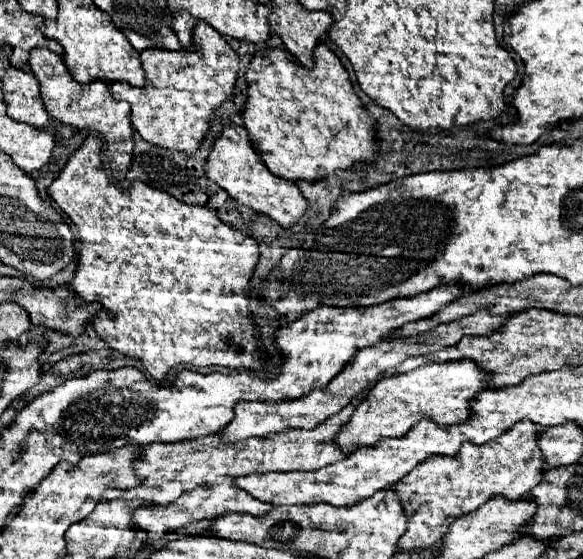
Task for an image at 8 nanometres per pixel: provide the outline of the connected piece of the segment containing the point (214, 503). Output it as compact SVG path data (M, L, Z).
M221 477L215 485L203 485L195 491L183 493L177 501L169 505L151 505L151 507L139 507L135 509L135 523L147 533L147 543L153 543L161 539L163 535L177 531L181 525L189 525L191 521L201 521L201 519L215 519L223 512L248 513L253 516L263 516L273 509L269 503L261 503L259 499L254 498L244 490L235 485L231 477Z

